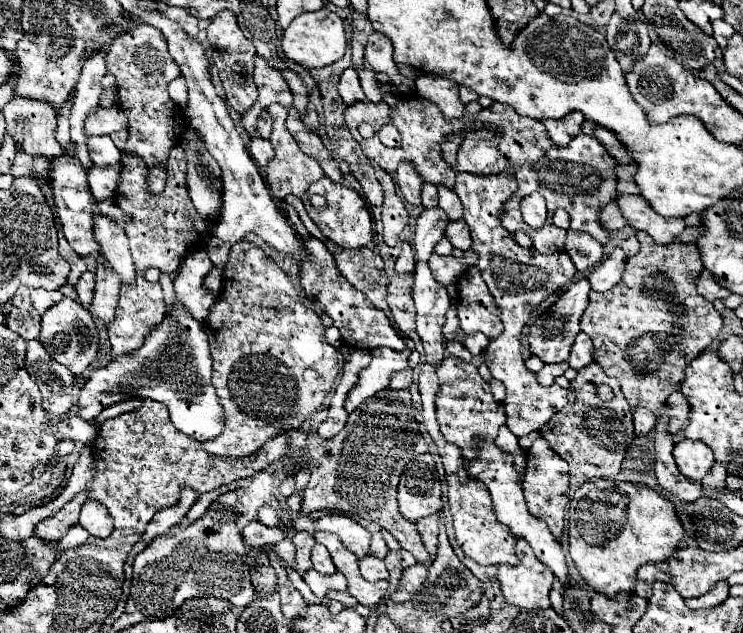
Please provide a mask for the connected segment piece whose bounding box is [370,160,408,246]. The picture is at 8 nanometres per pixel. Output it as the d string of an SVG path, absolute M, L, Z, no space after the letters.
M370 160L370 164L376 170L376 180L380 182L382 190L384 190L384 202L382 202L382 222L384 222L384 242L388 246L396 246L398 244L398 236L400 232L408 226L408 212L404 208L402 198L398 196L396 184L392 180L392 176L388 172L384 172L382 168L378 168L376 162Z

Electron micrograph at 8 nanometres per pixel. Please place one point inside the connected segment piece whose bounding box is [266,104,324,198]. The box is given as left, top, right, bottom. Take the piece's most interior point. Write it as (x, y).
(290, 172)

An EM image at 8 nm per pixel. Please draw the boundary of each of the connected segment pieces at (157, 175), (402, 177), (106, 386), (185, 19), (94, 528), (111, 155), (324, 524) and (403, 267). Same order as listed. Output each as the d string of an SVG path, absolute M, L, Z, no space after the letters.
M138 24L136 28L124 32L122 36L118 36L112 44L110 44L110 54L106 56L108 58L108 72L112 72L116 76L116 92L118 92L118 102L120 102L120 108L122 112L128 116L128 142L126 142L126 148L124 152L126 154L134 154L138 158L142 158L148 166L148 192L150 194L162 194L164 190L164 184L166 184L166 168L162 166L166 160L168 160L168 154L170 154L170 148L176 146L176 142L180 140L182 132L186 130L186 118L184 118L184 112L182 108L172 102L172 98L168 96L168 82L172 82L174 78L180 76L180 70L178 70L178 64L174 62L174 58L170 56L168 48L166 48L166 38L160 30L156 30L154 26L148 26L148 24Z
M408 162L398 166L396 182L398 182L398 188L400 188L404 200L408 204L412 204L412 206L420 206L422 178L418 178L418 174L414 174L414 166L408 166Z
M172 308L164 314L160 324L150 328L138 350L114 358L114 362L94 370L88 376L80 390L80 396L86 396L86 406L78 408L78 416L84 420L94 420L112 404L132 398L150 398L168 408L172 424L182 434L198 442L208 442L218 438L224 430L224 410L216 398L210 378L212 356L206 328L194 320L186 308Z
M162 4L160 6L160 12L164 12L170 20L176 20L182 26L182 30L186 32L188 38L196 38L198 36L198 18L190 16L186 10L174 8L174 6L168 6L168 4Z
M86 502L80 512L80 526L96 538L108 538L112 532L112 518L100 502Z
M90 136L86 140L90 160L94 164L104 164L112 166L114 162L120 162L120 150L114 146L110 136Z
M328 514L316 522L318 530L328 530L338 534L342 544L354 552L358 558L364 558L370 554L370 538L372 534L364 530L356 520L344 516L344 514Z
M402 242L402 250L400 250L400 256L396 260L396 270L398 274L406 274L406 272L414 272L414 264L416 264L416 258L414 258L414 248L410 242Z

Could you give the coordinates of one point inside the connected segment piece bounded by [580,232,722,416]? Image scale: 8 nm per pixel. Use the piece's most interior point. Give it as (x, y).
(649, 369)

